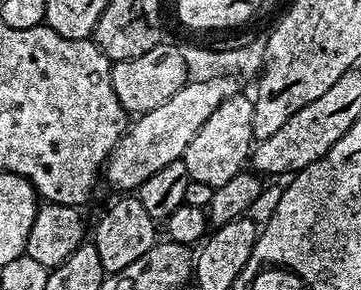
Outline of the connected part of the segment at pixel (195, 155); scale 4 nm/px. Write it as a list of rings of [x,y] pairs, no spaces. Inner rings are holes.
[[[239,93],[225,99],[212,113],[212,117],[208,117],[204,125],[200,125],[200,133],[192,137],[184,156],[191,179],[204,181],[204,185],[216,188],[244,170],[252,154],[252,144],[255,142],[252,133],[253,108],[253,98],[249,94]]]

